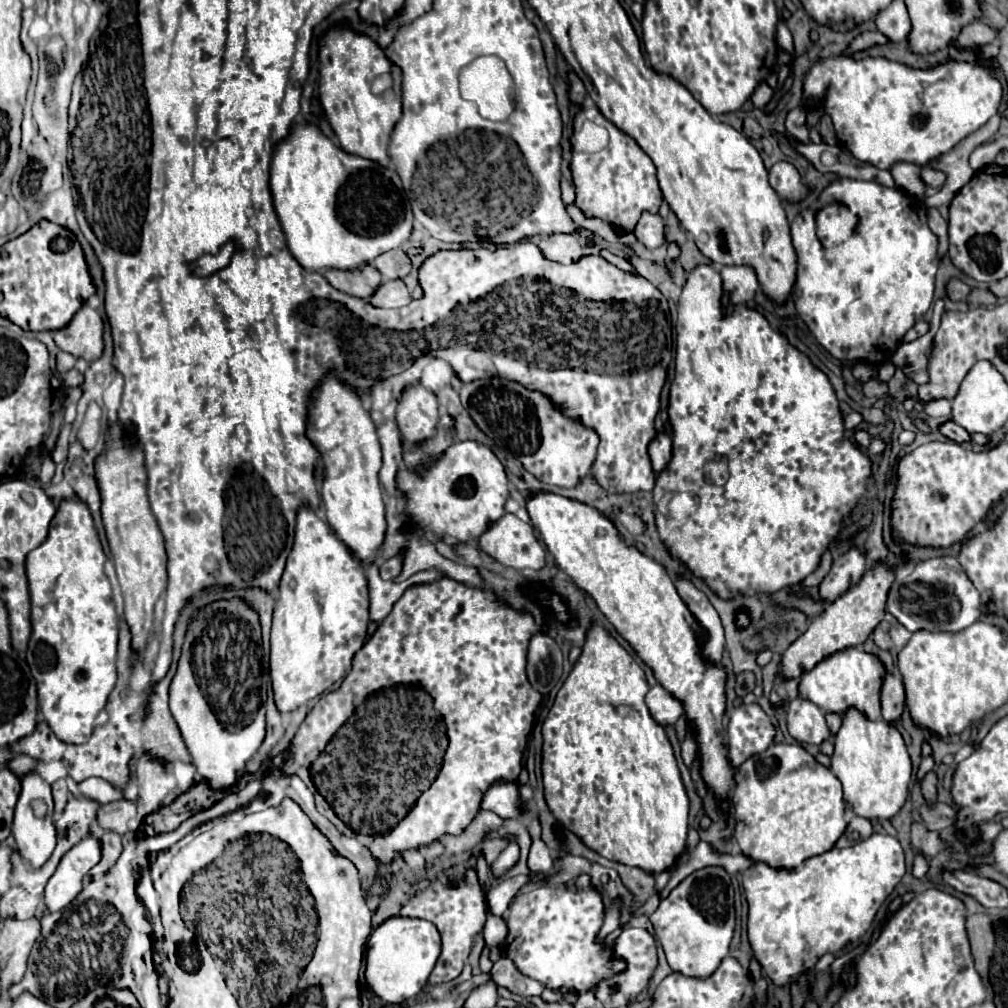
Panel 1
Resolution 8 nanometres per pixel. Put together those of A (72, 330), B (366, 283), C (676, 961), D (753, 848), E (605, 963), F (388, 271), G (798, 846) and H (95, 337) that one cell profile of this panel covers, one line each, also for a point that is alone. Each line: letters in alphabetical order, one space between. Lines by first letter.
A H
B
C
D G
E
F

